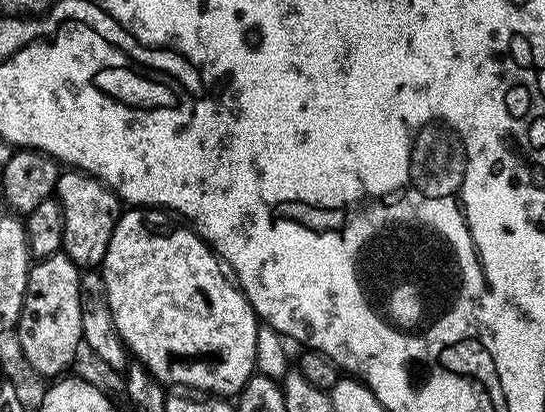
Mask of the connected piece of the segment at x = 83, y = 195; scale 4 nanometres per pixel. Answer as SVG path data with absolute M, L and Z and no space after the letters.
M75 169L61 170L54 198L62 205L63 254L68 255L70 261L74 261L74 265L81 269L99 268L106 257L116 223L120 220L122 200L109 189L107 183Z

